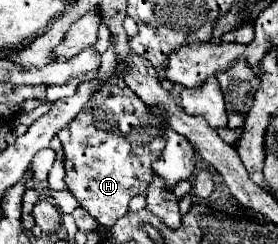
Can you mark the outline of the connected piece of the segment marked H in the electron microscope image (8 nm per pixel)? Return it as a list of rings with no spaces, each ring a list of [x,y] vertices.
[[[103,85],[91,101],[79,111],[79,117],[71,121],[65,129],[57,133],[65,147],[65,183],[67,189],[75,195],[79,205],[99,221],[103,227],[111,227],[113,223],[121,219],[127,213],[127,203],[135,195],[145,195],[147,187],[153,181],[153,171],[151,163],[155,157],[161,155],[163,151],[163,125],[155,121],[155,115],[149,111],[147,105],[139,101],[131,89],[119,89],[117,85]]]

